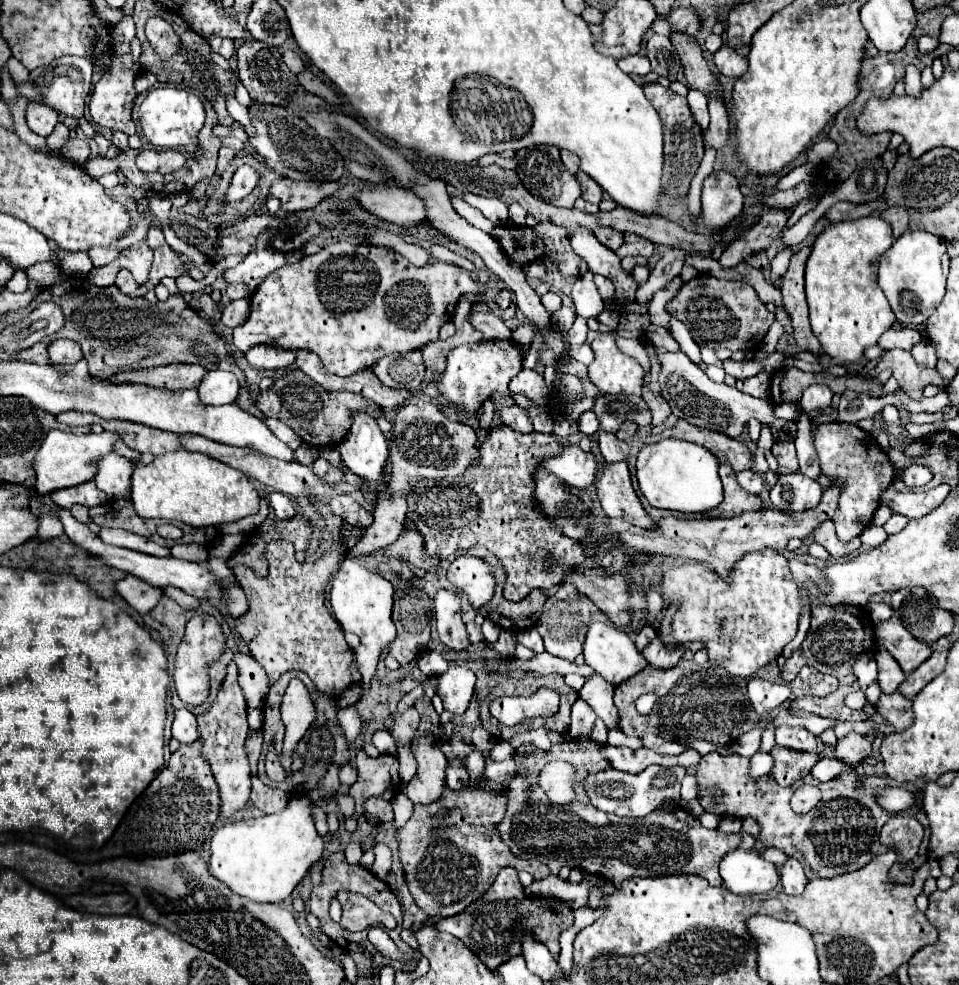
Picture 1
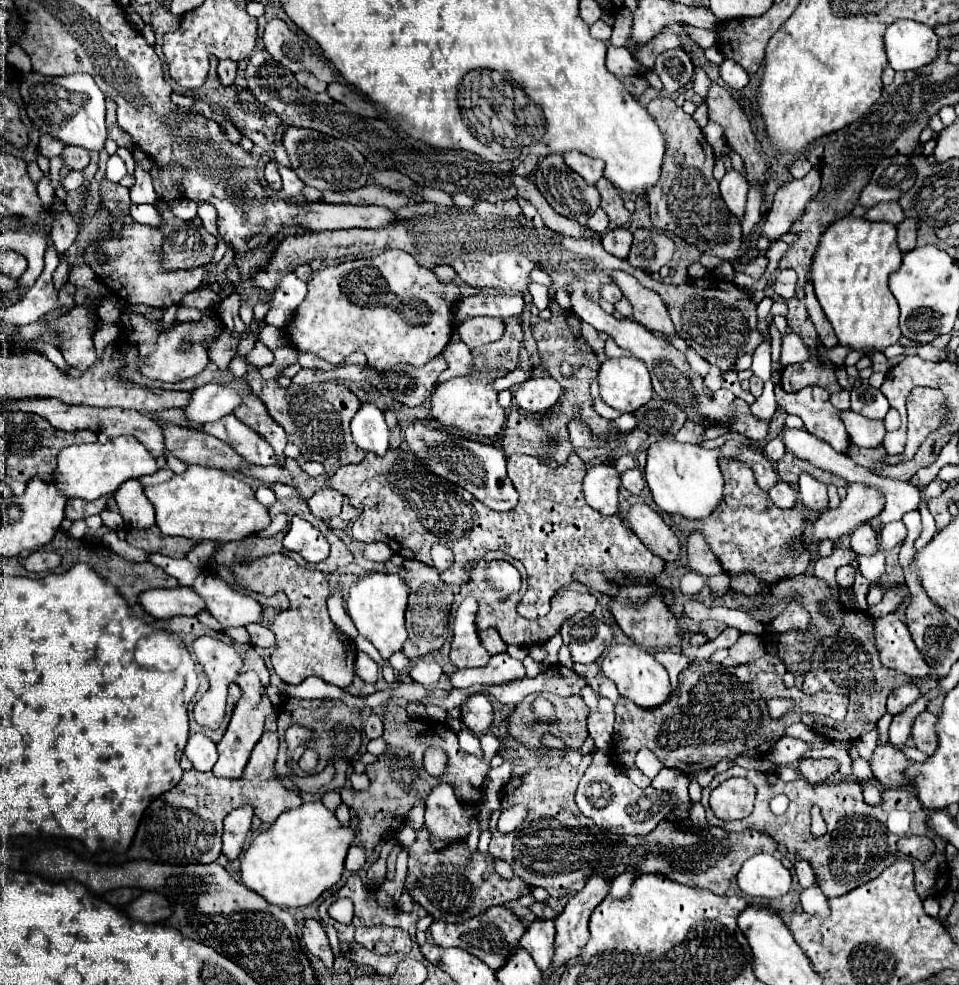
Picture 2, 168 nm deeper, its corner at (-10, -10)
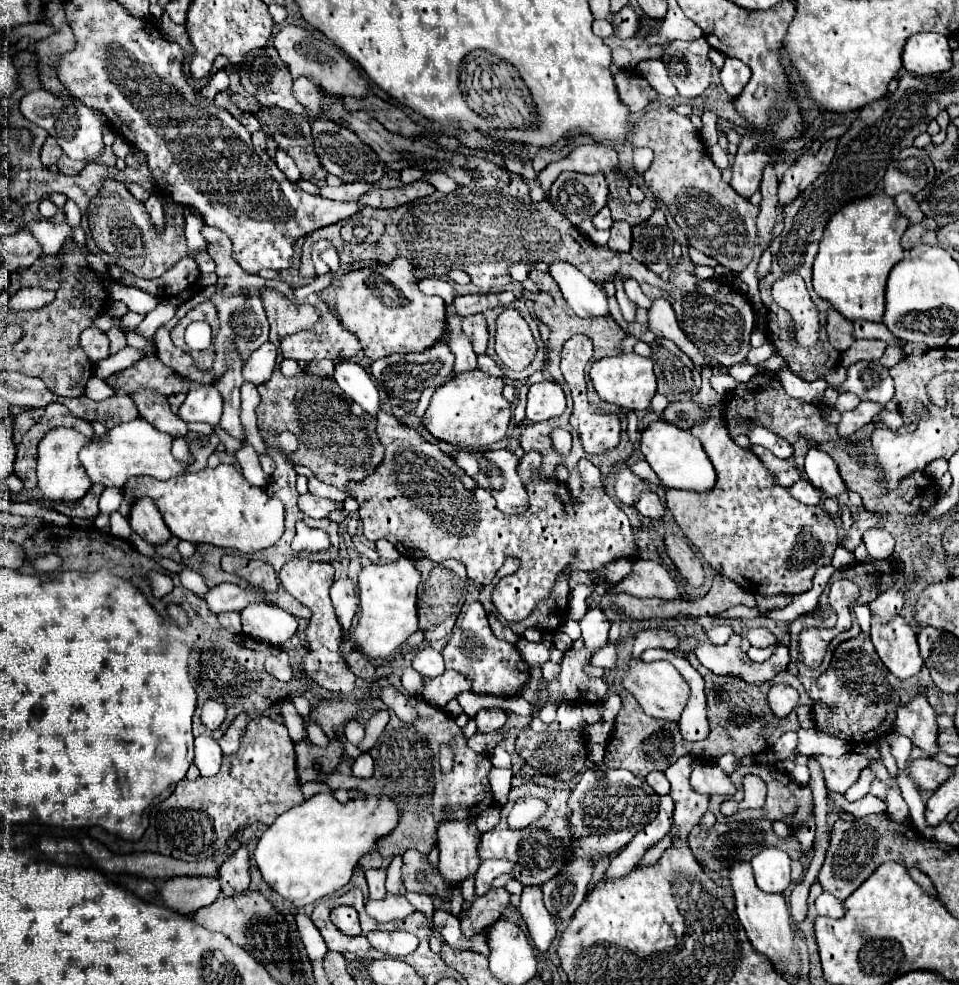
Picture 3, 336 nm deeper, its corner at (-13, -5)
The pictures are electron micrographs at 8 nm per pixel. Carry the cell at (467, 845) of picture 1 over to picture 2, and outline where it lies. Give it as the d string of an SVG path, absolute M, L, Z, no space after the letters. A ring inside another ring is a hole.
M423 828L417 834L417 840L409 846L409 872L407 872L407 892L413 896L415 902L419 902L435 920L443 922L461 922L467 918L473 918L477 914L483 914L491 906L499 906L511 900L517 900L523 894L529 894L529 886L519 880L505 880L493 870L491 856L485 858L481 852L471 854L465 842L455 842L447 850L437 852L429 842L429 832ZM431 854L431 858L429 858ZM483 872L491 872L489 880L483 880ZM435 892L435 898L427 900L427 894Z

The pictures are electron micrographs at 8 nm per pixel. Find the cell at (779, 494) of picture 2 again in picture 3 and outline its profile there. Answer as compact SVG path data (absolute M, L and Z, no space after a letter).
M800 479L796 481L792 487L790 487L790 495L802 503L808 503L808 505L818 505L820 503L820 491L810 485L810 481L806 479Z

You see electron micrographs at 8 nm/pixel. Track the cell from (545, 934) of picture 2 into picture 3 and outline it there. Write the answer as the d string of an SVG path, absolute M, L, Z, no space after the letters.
M524 887L520 913L534 941L534 947L538 951L548 951L556 937L556 923L542 903L540 887Z

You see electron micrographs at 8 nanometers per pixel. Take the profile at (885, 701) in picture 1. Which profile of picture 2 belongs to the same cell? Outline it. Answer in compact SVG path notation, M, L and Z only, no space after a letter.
M921 712L913 724L913 732L911 732L911 738L915 740L917 748L921 752L925 752L927 756L935 754L937 750L937 730L935 730L935 724L937 724L937 716L933 716L931 712Z

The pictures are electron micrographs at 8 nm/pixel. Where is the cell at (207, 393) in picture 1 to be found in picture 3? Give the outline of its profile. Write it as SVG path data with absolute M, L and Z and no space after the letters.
M192 381L186 401L182 403L178 415L186 423L202 421L202 423L218 425L222 417L222 407L224 407L224 399L214 385L202 385Z

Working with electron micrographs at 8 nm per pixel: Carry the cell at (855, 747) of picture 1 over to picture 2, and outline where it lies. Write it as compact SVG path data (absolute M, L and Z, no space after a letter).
M879 746L873 754L873 764L871 770L875 778L885 786L885 788L903 788L911 786L909 778L905 776L905 770L913 764L899 748L895 746Z

